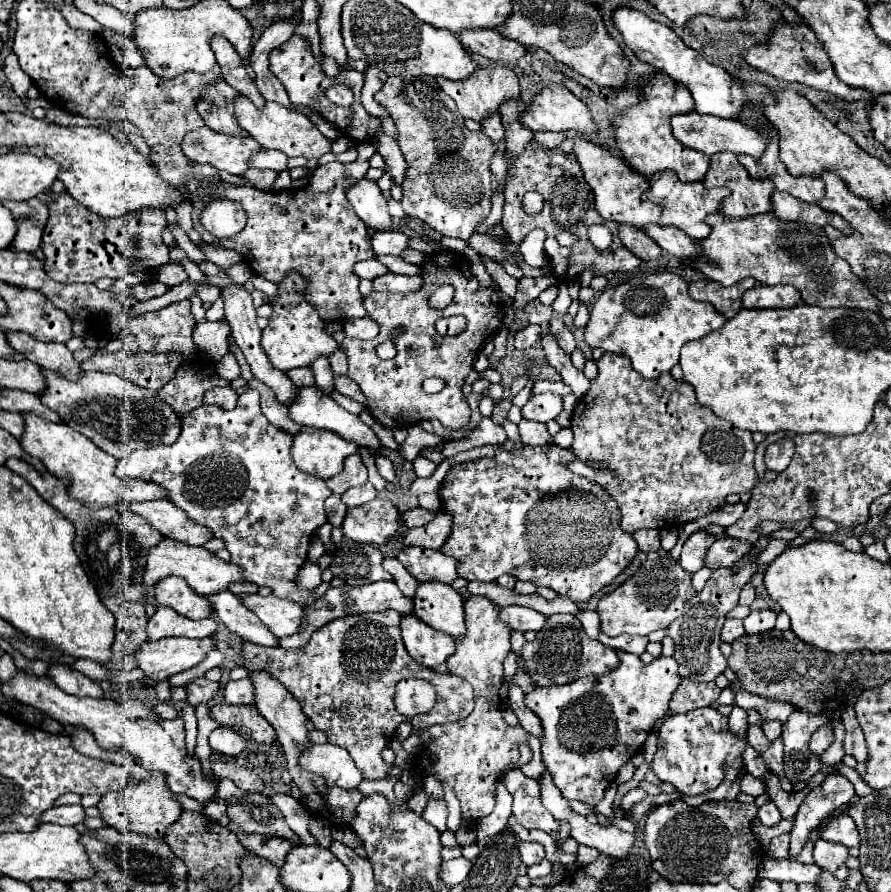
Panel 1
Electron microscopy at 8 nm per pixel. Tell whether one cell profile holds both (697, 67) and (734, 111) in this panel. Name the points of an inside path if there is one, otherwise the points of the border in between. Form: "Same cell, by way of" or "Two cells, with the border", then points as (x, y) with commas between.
Same cell, by way of (696, 71), (707, 81), (718, 99)

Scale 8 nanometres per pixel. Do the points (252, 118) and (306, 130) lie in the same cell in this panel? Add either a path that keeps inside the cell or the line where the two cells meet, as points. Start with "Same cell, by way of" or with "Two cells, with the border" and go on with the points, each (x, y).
Same cell, by way of (279, 131)

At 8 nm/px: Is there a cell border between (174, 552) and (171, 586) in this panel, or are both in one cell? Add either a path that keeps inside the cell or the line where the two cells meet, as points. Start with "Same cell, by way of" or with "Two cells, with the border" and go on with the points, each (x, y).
Two cells, with the border (151, 590), (161, 578), (174, 576), (184, 579), (196, 593), (205, 597)

